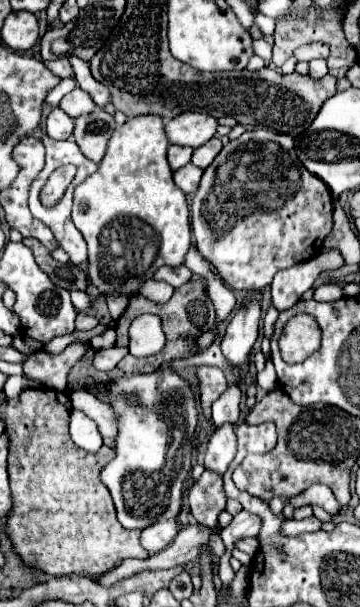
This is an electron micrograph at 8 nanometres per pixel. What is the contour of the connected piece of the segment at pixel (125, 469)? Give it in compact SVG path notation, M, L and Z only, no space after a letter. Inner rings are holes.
M155 370L151 374L119 376L107 384L105 392L95 394L97 400L109 404L117 414L117 436L115 436L115 458L101 470L99 478L113 496L117 508L117 520L123 528L147 528L159 520L177 518L181 512L181 490L191 472L191 452L195 446L195 430L199 422L197 396L175 370Z

